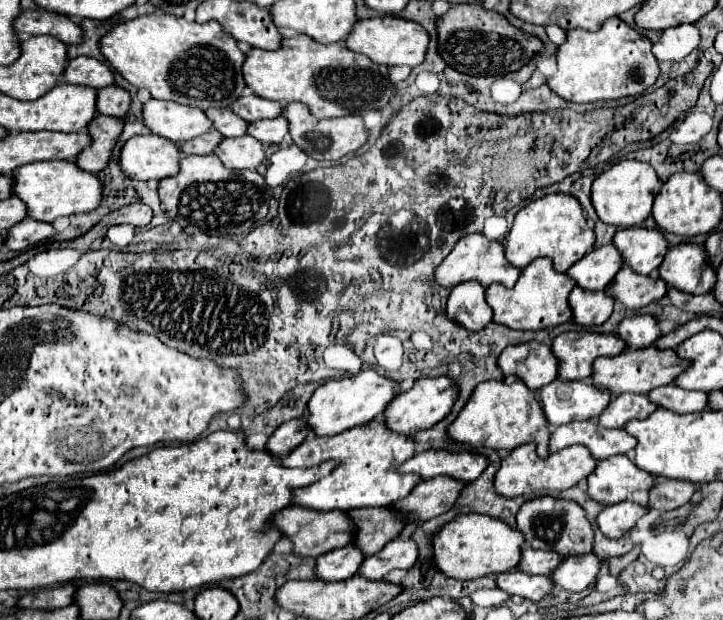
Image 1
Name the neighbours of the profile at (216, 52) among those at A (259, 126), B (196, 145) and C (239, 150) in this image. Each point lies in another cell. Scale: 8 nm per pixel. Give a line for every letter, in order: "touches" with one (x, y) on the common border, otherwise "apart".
A: apart
B: apart
C: apart

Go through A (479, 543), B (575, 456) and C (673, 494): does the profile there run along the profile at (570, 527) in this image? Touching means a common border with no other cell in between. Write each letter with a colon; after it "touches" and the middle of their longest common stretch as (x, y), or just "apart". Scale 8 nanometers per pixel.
A: touches (521, 533)
B: touches (541, 494)
C: apart

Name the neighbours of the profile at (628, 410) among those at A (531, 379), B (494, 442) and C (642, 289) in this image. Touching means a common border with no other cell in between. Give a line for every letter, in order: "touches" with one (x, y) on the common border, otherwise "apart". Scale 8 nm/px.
A: apart
B: apart
C: apart

